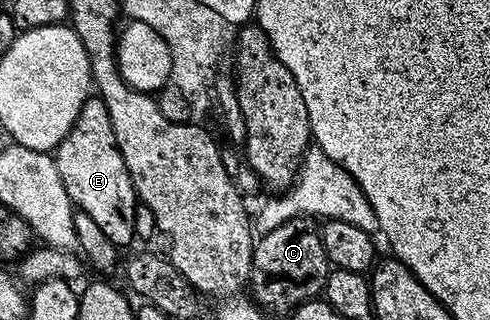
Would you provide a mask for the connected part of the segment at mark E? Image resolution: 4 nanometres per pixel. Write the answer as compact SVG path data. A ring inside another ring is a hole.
M89 97L83 102L77 121L73 121L69 133L65 133L53 154L57 173L61 173L65 193L69 193L72 204L89 213L116 247L126 248L126 243L136 238L137 196L129 169L125 169L125 157L117 145L117 137L113 137L113 121L109 121L109 109L105 109L103 99Z

